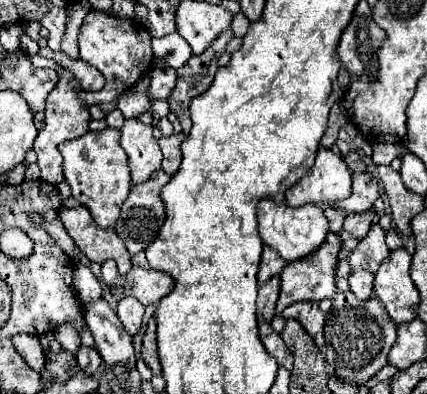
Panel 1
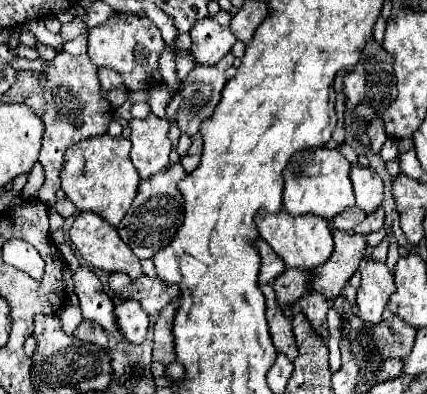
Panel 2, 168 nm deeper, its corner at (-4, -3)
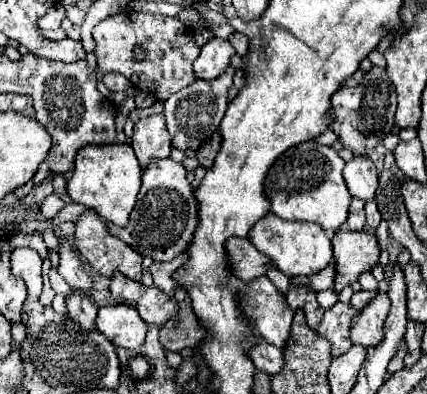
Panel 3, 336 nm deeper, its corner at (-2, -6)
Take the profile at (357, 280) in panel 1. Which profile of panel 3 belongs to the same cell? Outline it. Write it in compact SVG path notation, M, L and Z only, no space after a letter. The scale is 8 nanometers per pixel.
M376 295L358 317L352 319L350 327L350 339L354 345L362 345L364 349L376 347L382 341L382 331L384 331L384 321L386 315L390 313L390 299L388 295Z

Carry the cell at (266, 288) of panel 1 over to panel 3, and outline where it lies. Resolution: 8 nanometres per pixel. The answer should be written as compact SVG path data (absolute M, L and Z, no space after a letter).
M332 261L326 269L322 269L316 275L310 275L308 279L304 279L306 285L312 287L312 291L324 291L324 289L332 289L334 287L334 275L336 275L336 263Z

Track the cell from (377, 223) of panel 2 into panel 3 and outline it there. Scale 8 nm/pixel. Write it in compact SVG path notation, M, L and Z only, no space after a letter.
M366 201L366 227L376 229L380 225L380 211L376 209L376 201Z

